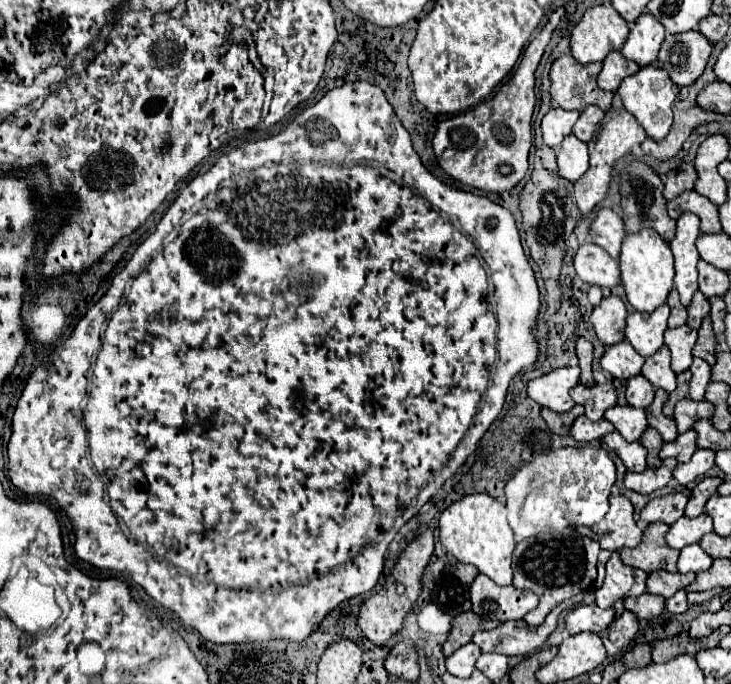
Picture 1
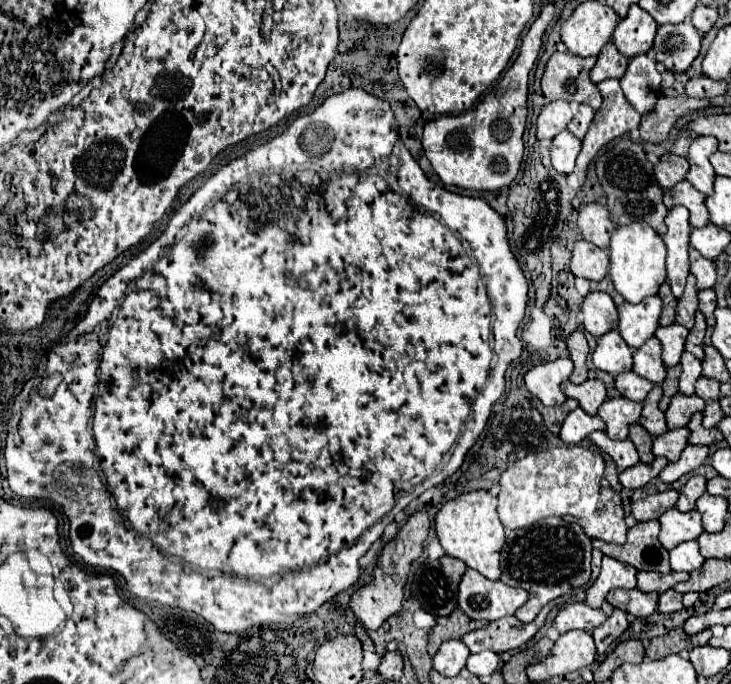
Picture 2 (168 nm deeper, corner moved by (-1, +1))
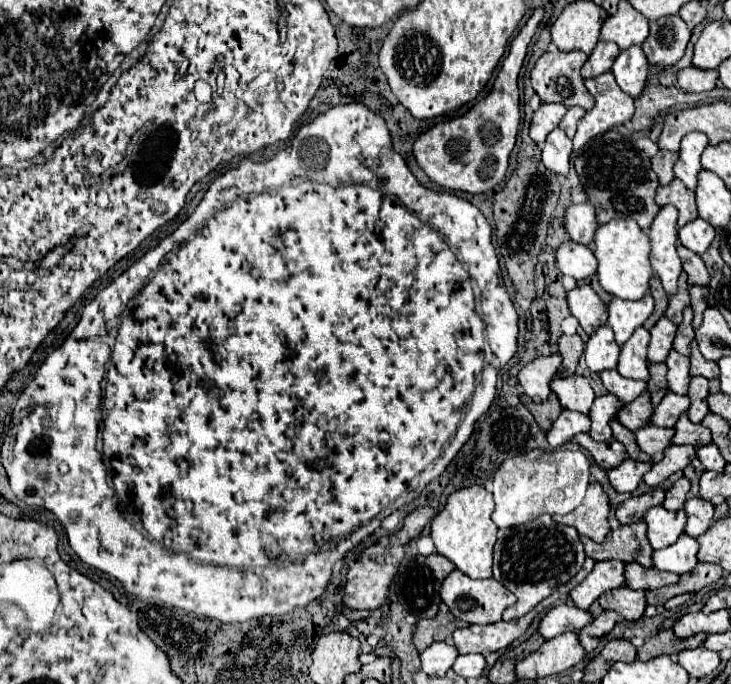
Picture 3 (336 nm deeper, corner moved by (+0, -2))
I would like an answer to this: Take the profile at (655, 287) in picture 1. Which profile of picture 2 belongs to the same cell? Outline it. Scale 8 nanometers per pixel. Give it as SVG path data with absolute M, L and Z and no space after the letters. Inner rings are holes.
M632 222L632 224L626 224L626 226L618 226L612 232L610 246L608 246L608 256L610 256L608 276L612 278L616 292L626 302L638 304L646 296L658 294L660 284L666 280L666 272L664 272L664 242L648 224Z

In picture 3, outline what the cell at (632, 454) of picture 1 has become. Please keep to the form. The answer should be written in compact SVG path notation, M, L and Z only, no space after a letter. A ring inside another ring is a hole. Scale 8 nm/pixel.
M579 433L573 437L575 443L579 443L583 449L587 449L591 453L591 457L597 461L599 467L603 469L613 469L619 467L619 463L623 463L623 459L627 457L627 453L623 451L623 443L619 443L617 439L599 443L595 439L591 439L587 433Z

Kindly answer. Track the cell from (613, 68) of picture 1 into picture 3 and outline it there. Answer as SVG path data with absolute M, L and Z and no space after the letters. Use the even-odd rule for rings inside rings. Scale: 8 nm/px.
M599 41L593 53L589 55L587 63L581 67L583 79L593 79L599 77L607 71L611 71L611 63L615 63L615 55L619 55L619 47L609 41Z

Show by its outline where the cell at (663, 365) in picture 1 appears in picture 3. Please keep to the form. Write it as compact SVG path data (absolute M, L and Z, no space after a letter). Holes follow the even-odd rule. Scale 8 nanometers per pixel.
M637 329L633 337L621 347L617 371L629 379L649 381L649 359L647 359L647 343L651 335L647 329Z

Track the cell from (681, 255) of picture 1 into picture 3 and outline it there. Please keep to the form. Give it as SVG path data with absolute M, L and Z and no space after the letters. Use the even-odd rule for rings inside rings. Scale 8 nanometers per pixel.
M667 205L653 219L651 231L649 231L649 239L651 239L651 247L653 247L651 265L657 273L657 277L661 279L667 295L675 295L677 279L683 271L681 259L677 255L677 247L675 247L679 241L677 231L679 231L677 211L675 211L675 207Z

